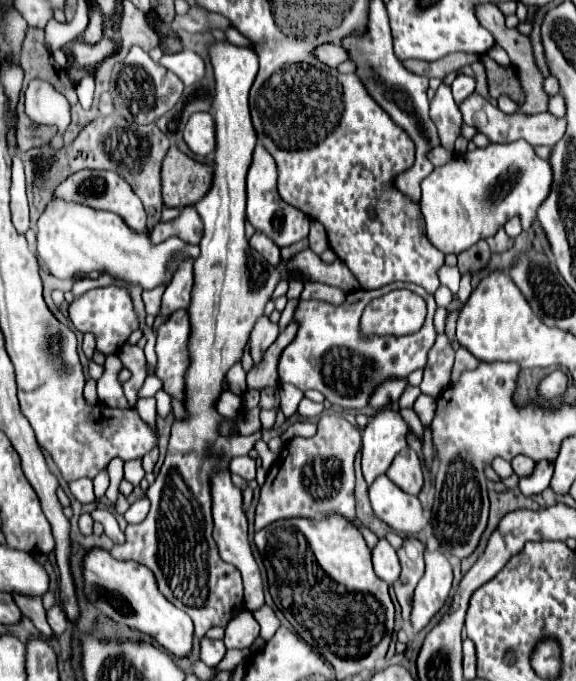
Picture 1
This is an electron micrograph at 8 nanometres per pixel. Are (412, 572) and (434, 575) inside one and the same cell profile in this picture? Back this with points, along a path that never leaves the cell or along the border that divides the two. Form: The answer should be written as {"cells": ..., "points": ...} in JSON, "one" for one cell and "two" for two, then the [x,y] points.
{"cells":"two","points":[[409,629],[415,588],[424,576],[424,569],[426,569],[425,552],[430,548]]}

